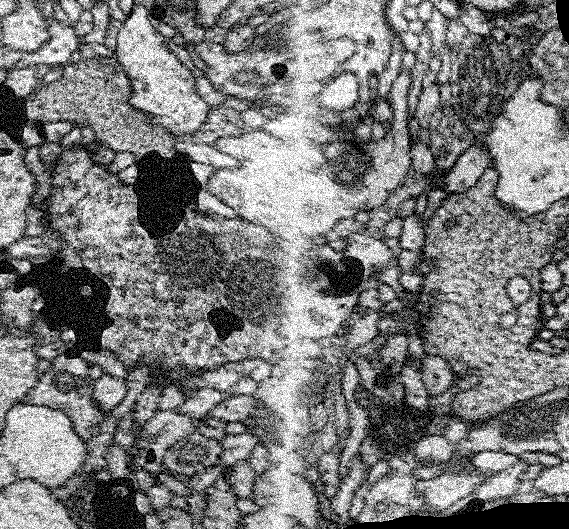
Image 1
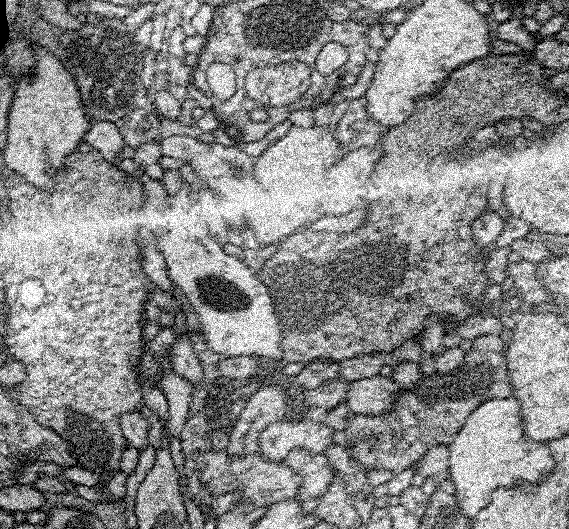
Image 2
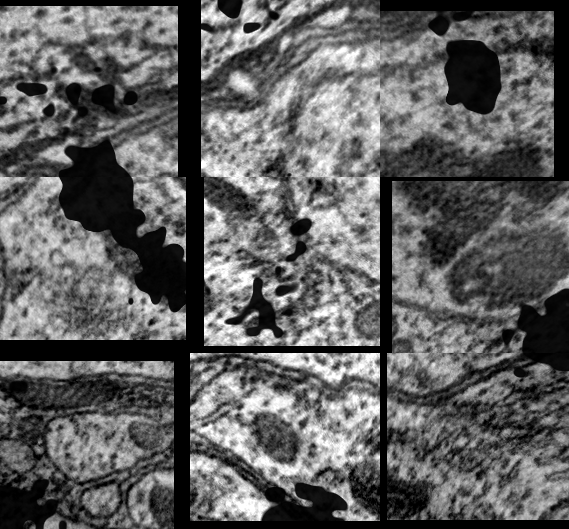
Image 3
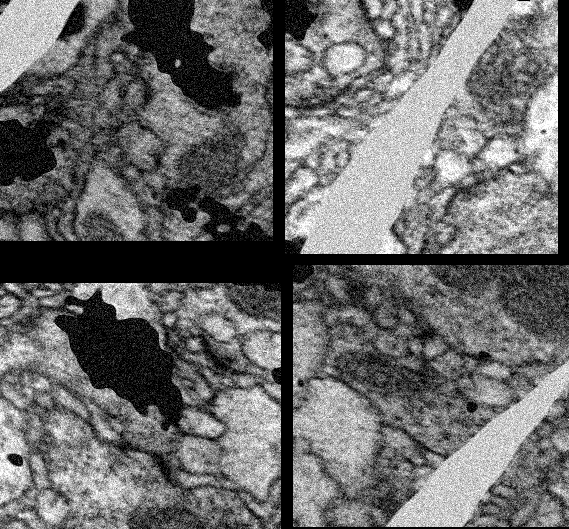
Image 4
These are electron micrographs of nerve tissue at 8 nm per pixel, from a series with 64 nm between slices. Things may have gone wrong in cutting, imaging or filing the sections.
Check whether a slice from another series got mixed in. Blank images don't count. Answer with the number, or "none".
3

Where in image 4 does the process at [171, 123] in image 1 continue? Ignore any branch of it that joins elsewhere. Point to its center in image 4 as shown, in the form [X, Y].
[109, 291]

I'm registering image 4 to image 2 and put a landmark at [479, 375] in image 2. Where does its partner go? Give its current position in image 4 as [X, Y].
[350, 361]

